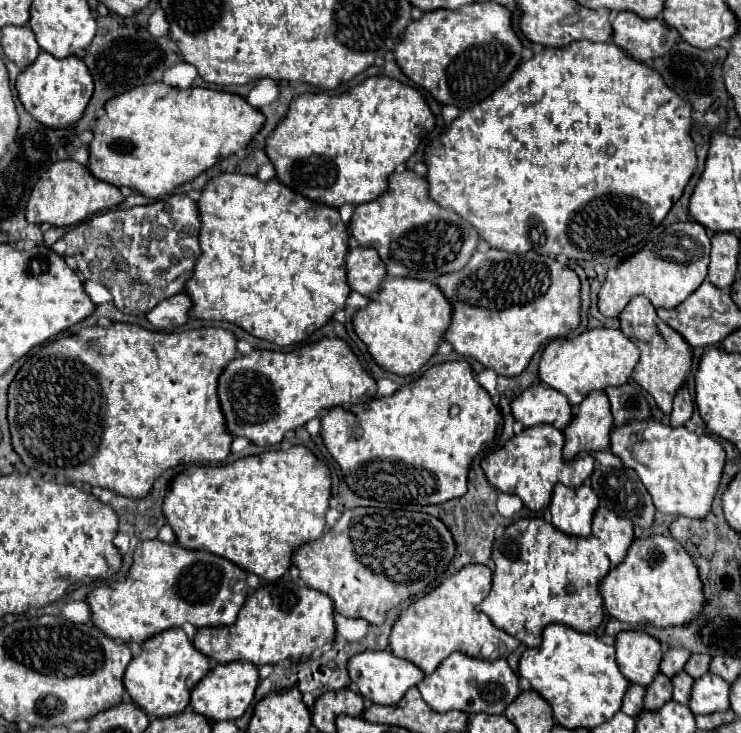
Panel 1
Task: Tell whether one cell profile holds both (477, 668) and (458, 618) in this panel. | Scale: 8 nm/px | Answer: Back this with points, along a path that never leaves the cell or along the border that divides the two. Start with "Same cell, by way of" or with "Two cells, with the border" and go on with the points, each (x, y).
Two cells, with the border (425, 675), (432, 675), (433, 671), (436, 671), (437, 667), (455, 651), (469, 657), (489, 661), (506, 658)

